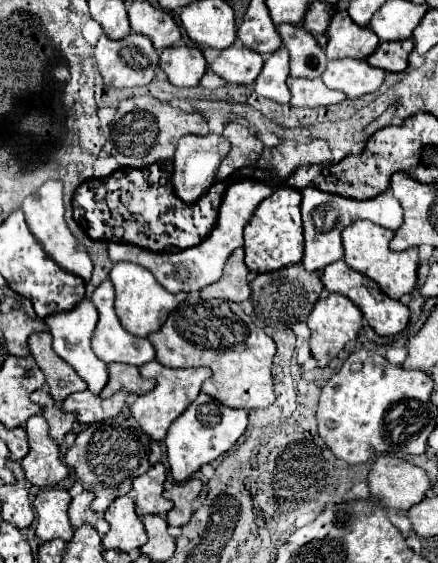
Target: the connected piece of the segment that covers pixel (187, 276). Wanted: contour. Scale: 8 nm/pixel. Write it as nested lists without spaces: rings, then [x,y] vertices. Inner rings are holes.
[[[240,180],[240,182],[232,182],[226,186],[224,194],[222,194],[222,202],[220,202],[220,210],[218,210],[218,222],[214,226],[214,230],[208,234],[208,238],[204,242],[200,242],[198,246],[186,248],[184,252],[178,254],[156,254],[132,244],[122,244],[122,242],[110,242],[108,244],[108,254],[110,260],[120,262],[136,262],[144,268],[148,268],[156,280],[168,288],[170,292],[198,292],[208,284],[214,284],[216,280],[220,280],[222,272],[224,272],[224,264],[228,260],[228,256],[244,246],[244,226],[250,222],[254,210],[258,208],[258,204],[268,198],[274,192],[274,186],[270,182],[258,182],[258,180]]]

